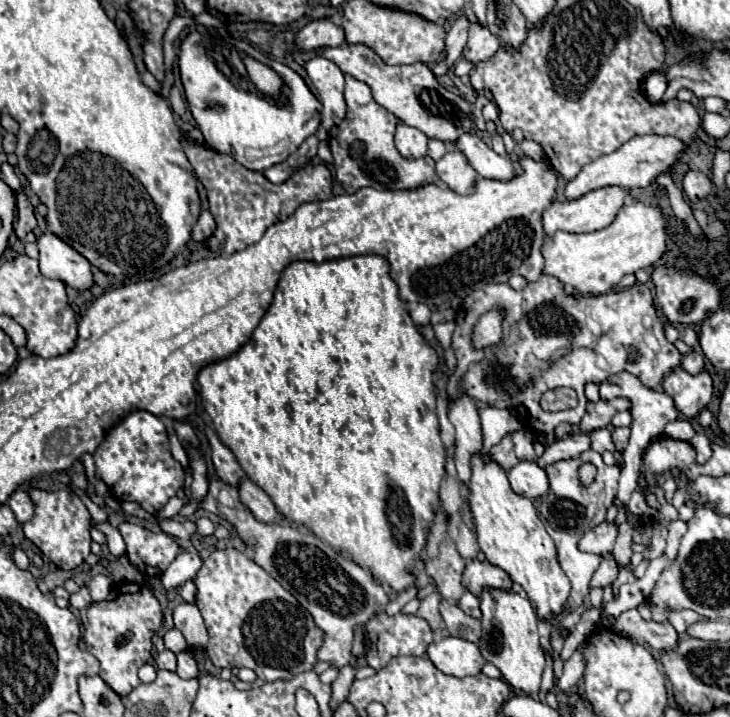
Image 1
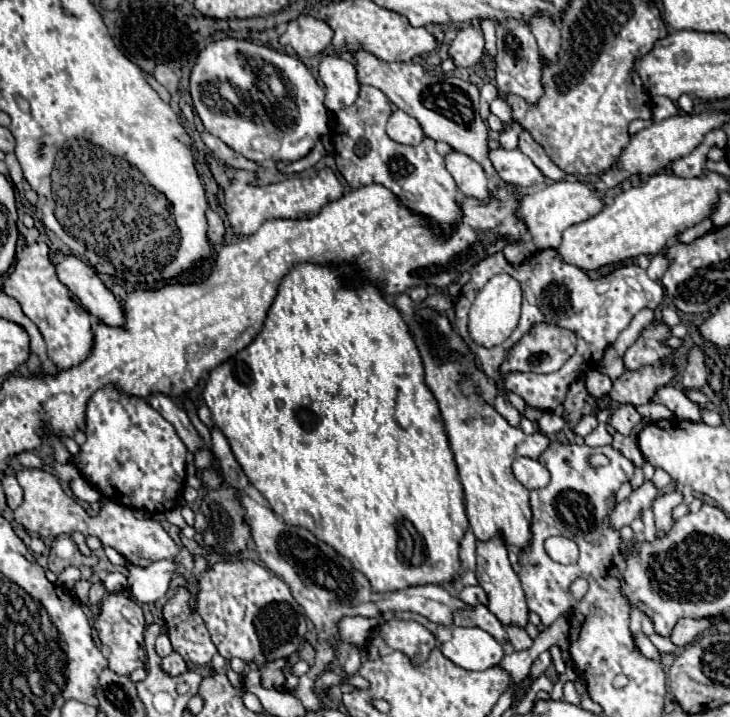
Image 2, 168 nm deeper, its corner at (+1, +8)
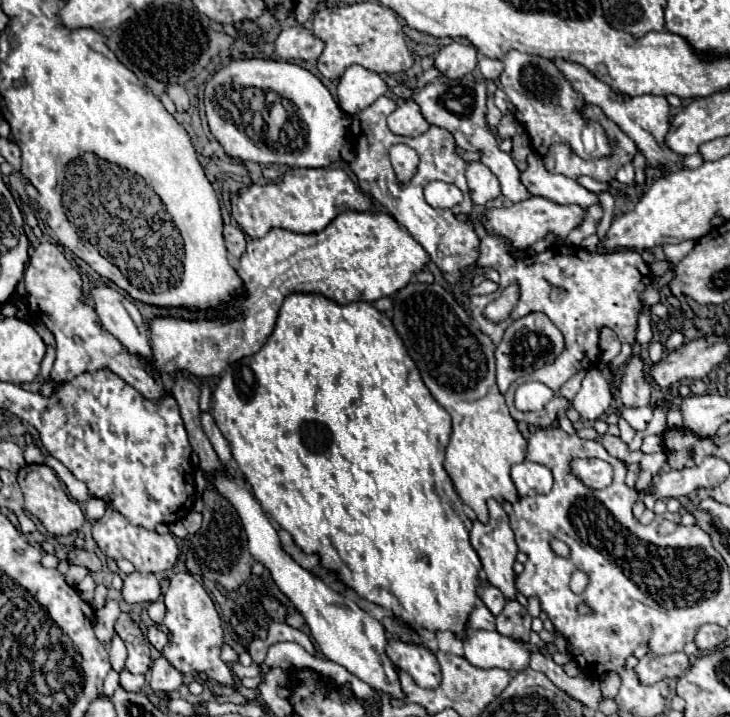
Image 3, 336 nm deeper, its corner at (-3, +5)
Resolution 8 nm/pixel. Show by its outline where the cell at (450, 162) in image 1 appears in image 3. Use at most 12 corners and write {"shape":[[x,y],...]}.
{"shape":[[469,162],[473,204],[501,196],[495,174],[481,162]]}

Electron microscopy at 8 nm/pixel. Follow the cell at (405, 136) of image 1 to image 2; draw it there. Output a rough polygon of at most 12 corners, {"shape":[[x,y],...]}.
{"shape":[[397,109],[387,121],[387,135],[403,145],[419,145],[417,119]]}

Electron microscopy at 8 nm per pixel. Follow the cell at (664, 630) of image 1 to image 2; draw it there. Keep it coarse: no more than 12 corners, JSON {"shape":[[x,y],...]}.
{"shape":[[681,619],[671,635],[679,647],[713,627],[713,619]]}

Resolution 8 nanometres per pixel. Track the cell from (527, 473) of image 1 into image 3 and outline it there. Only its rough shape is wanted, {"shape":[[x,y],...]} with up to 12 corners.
{"shape":[[535,462],[511,468],[521,496],[549,494],[553,474]]}

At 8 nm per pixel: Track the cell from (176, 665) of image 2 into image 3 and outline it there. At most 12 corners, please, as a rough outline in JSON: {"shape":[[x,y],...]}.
{"shape":[[157,658],[149,672],[155,692],[173,692],[183,674],[167,660]]}

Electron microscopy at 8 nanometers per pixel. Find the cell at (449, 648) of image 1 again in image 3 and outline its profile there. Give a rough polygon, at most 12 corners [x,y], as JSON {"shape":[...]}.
{"shape":[[497,632],[465,634],[463,658],[477,668],[521,672],[533,644]]}

